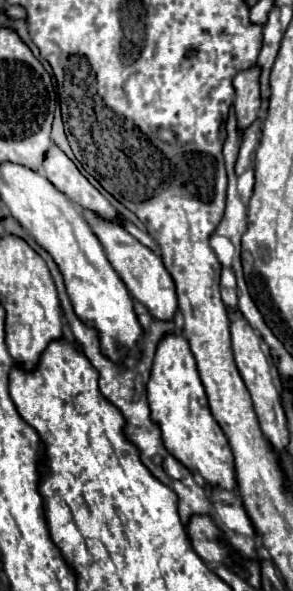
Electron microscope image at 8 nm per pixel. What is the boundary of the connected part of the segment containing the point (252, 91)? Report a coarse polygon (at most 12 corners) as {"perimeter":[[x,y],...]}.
{"perimeter":[[259,66],[235,76],[235,114],[239,130],[255,122]]}

